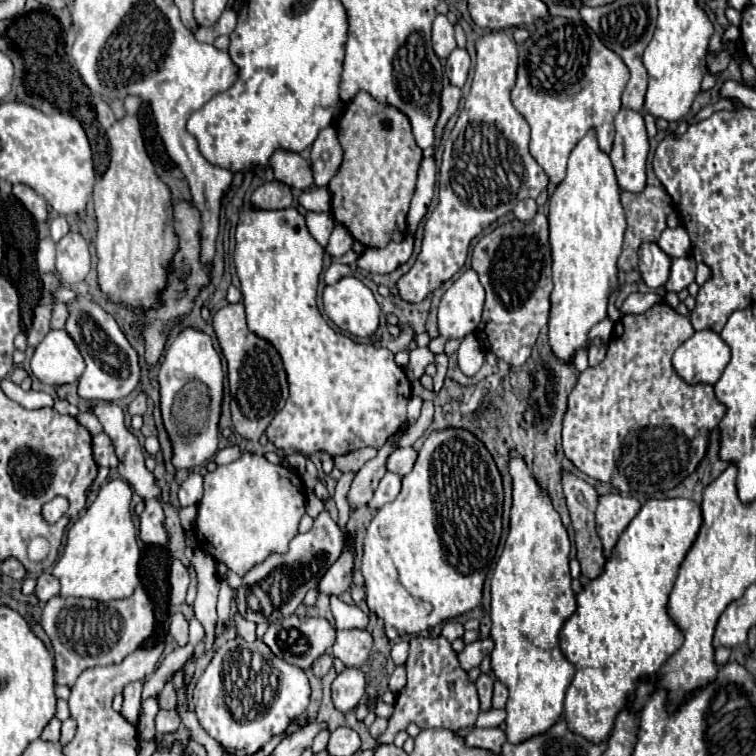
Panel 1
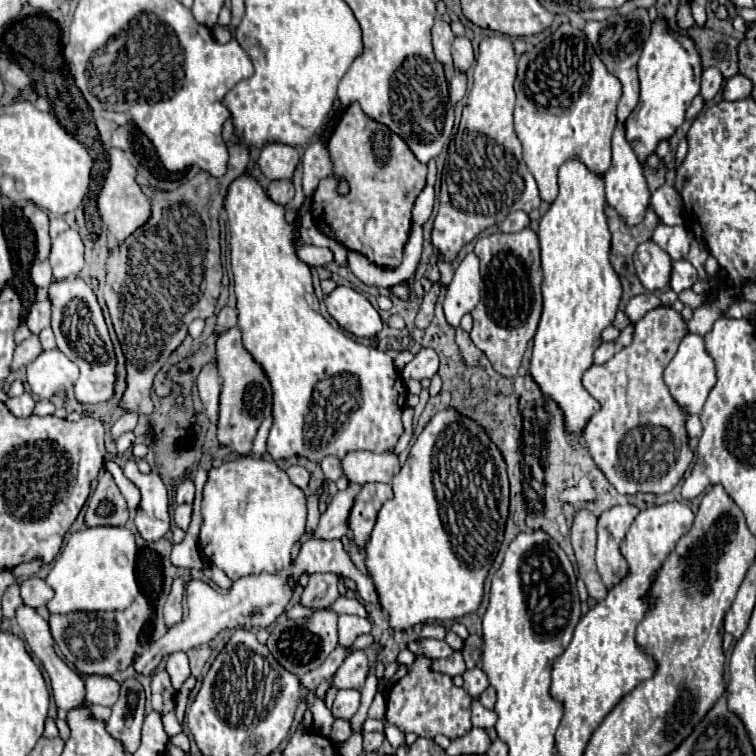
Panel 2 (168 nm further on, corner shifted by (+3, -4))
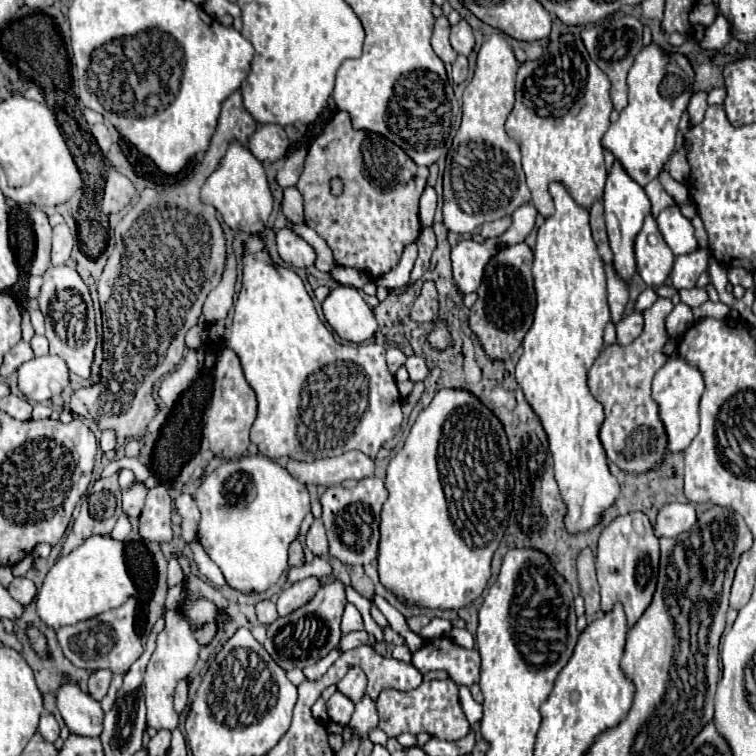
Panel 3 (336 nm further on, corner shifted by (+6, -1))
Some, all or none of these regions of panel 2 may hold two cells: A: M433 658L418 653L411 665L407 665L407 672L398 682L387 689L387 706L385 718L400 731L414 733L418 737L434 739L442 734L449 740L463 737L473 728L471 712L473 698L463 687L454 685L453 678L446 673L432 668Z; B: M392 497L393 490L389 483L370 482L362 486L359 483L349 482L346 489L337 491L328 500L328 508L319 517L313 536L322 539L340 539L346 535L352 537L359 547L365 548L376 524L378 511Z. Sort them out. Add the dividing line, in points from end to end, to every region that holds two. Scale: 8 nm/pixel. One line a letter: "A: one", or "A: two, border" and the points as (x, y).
A: one
B: two, border (362, 486), (354, 499), (347, 519), (350, 535)

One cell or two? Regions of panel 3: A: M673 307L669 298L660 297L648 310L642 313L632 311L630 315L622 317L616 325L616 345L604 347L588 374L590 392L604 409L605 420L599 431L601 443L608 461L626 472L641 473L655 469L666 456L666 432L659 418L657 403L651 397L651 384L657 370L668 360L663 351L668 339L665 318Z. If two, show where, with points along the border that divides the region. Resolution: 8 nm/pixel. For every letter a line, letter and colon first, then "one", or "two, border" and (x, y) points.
A: two, border (642, 313), (643, 326), (638, 336), (627, 344), (616, 345)

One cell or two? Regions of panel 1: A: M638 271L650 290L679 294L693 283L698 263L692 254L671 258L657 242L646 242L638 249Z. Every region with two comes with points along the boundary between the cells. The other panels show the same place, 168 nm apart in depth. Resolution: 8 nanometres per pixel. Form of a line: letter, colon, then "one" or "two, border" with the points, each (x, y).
A: two, border (672, 258), (668, 278), (663, 285), (663, 289)

